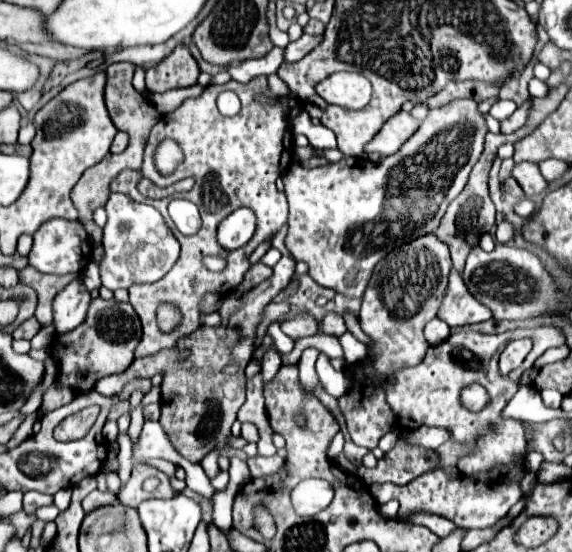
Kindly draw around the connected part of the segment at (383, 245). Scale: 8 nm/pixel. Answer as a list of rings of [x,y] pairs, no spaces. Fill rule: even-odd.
[[[460,98],[442,108],[430,110],[422,126],[402,146],[402,150],[382,158],[380,162],[344,158],[336,164],[324,164],[316,168],[292,164],[282,176],[284,192],[290,204],[286,248],[296,260],[304,260],[308,264],[308,274],[320,286],[330,288],[346,298],[362,298],[372,270],[382,258],[386,258],[394,248],[432,234],[438,228],[448,204],[464,190],[468,176],[482,154],[486,134],[486,118],[478,110],[478,104],[470,98]]]

